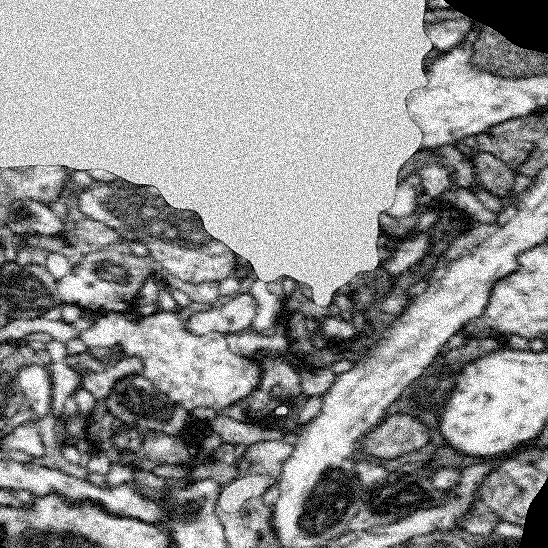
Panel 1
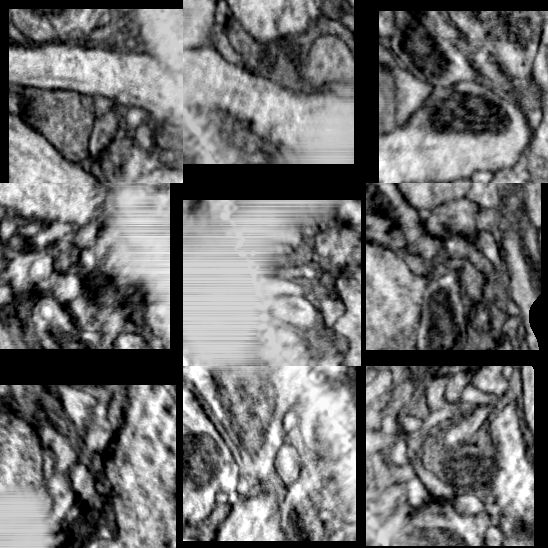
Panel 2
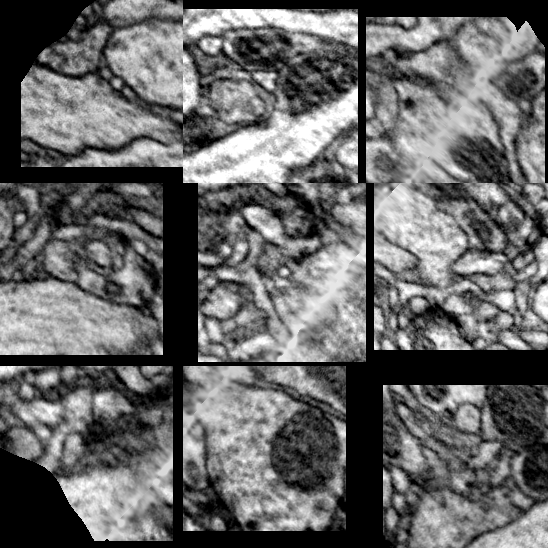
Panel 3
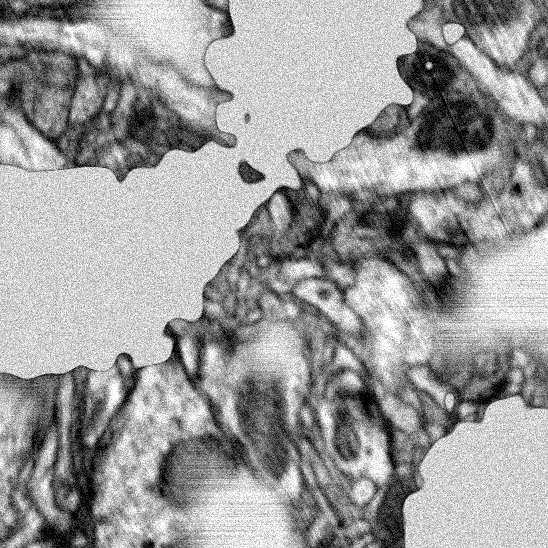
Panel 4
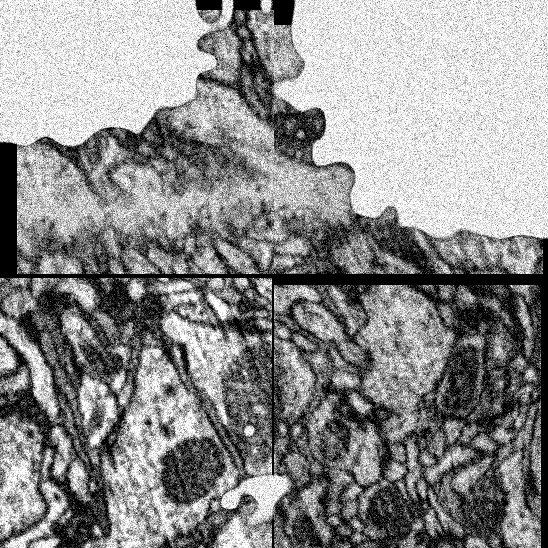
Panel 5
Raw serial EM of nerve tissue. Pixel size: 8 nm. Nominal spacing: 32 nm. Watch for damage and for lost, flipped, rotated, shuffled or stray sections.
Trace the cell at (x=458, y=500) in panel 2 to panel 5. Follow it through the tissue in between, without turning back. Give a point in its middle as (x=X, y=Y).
(x=477, y=547)

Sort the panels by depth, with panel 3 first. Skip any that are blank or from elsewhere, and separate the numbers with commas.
3, 4, 1, 5, 2

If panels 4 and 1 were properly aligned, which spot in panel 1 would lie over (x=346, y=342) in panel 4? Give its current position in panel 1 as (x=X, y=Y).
(x=177, y=312)

